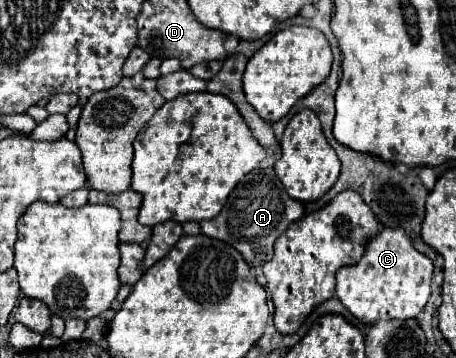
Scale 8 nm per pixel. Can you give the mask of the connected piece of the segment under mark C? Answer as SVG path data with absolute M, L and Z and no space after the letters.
M382 228L382 232L368 242L362 260L356 266L346 266L336 274L336 296L362 324L410 320L424 310L430 298L432 268L430 258L412 246L404 230Z

